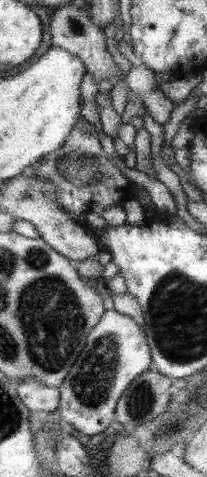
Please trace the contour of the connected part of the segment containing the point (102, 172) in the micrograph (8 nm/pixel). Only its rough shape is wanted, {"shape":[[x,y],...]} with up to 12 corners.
{"shape":[[85,119],[33,167],[79,223],[135,196]]}

